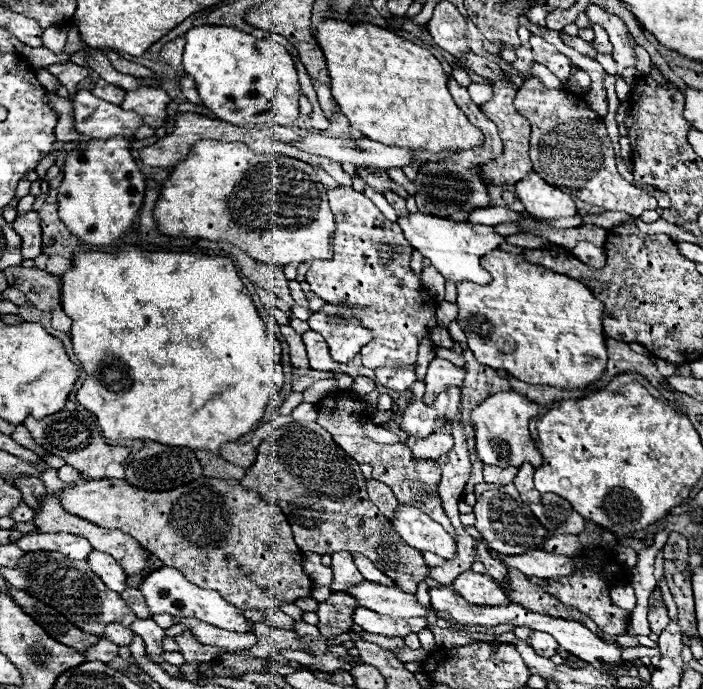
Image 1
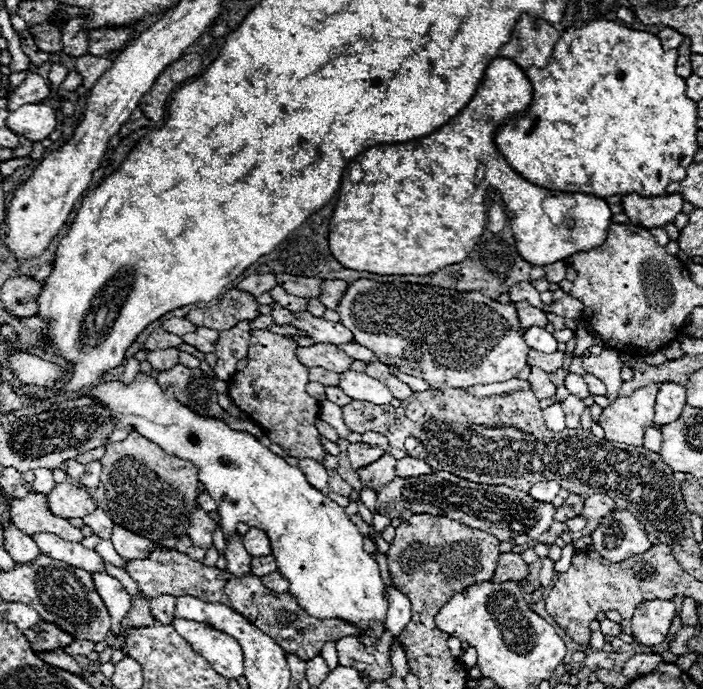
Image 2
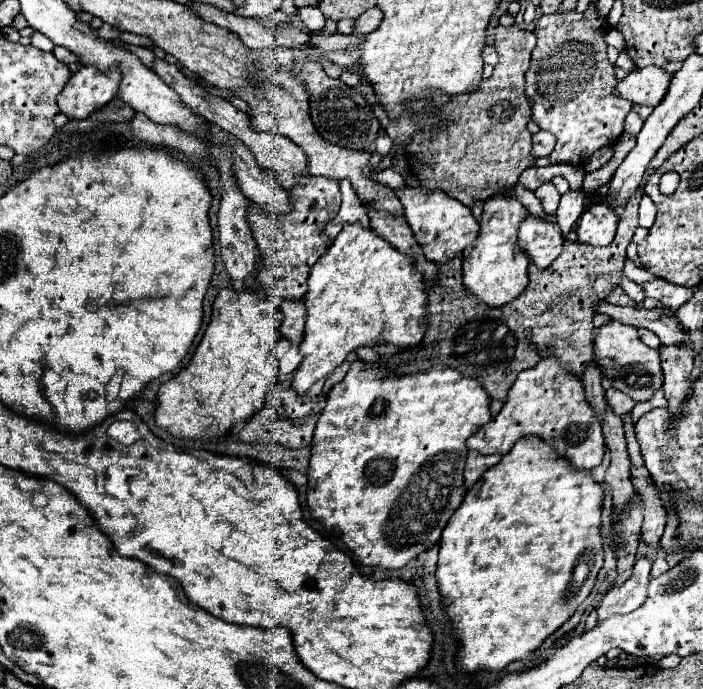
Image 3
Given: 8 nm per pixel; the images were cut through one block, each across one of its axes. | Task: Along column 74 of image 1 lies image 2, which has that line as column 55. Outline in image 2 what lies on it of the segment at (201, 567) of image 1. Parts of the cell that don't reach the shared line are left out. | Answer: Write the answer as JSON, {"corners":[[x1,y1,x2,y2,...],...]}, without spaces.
{"corners":[[70,482,56,484,46,500,50,512,56,512,56,516,64,516,66,520,84,518,86,514,96,510,94,498,86,490,80,490]]}

